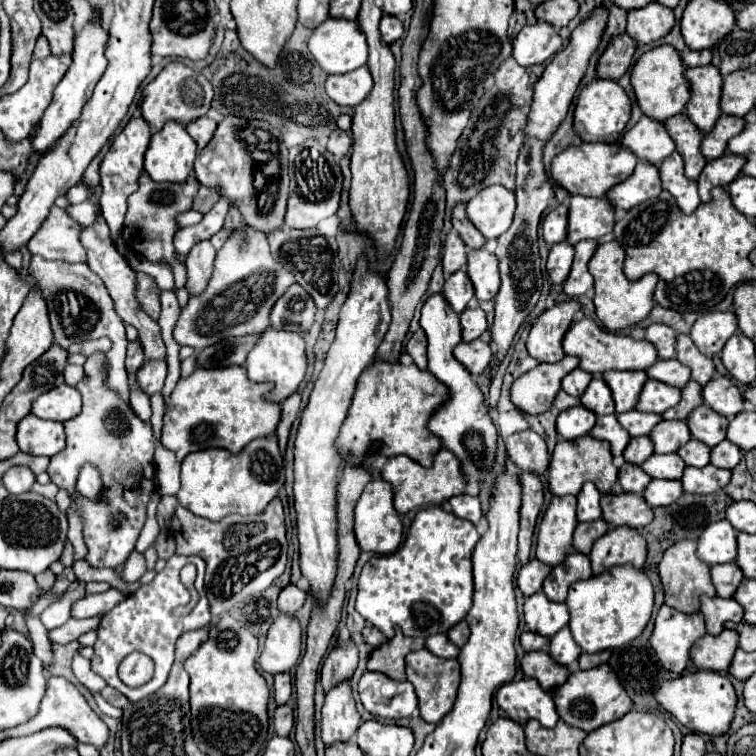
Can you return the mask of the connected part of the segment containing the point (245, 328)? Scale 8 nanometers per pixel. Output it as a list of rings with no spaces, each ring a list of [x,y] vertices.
[[[246,228],[248,248],[240,250],[238,240],[242,234],[232,234],[226,244],[216,252],[214,272],[208,288],[202,296],[190,296],[188,306],[180,312],[174,328],[174,340],[180,346],[192,346],[202,350],[222,338],[260,334],[270,326],[270,308],[278,302],[278,296],[294,284],[294,274],[280,266],[268,248],[268,240],[262,232]]]

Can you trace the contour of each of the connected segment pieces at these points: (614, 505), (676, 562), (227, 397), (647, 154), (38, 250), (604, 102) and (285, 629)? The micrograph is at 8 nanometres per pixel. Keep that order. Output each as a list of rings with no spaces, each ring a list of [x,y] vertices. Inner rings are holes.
[[[604,494],[600,500],[602,506],[602,518],[612,526],[632,526],[642,528],[652,522],[652,508],[646,504],[644,496],[640,494]]]
[[[682,540],[678,544],[672,544],[666,552],[662,562],[658,564],[660,580],[666,594],[666,604],[670,608],[676,608],[680,612],[698,612],[700,610],[700,596],[714,596],[716,588],[710,578],[710,566],[696,556],[698,544],[694,540]]]
[[[244,366],[234,368],[196,368],[190,376],[180,378],[174,392],[168,398],[168,406],[164,412],[164,426],[162,426],[162,446],[176,454],[176,460],[182,462],[186,454],[194,450],[204,450],[212,446],[220,446],[230,450],[232,454],[238,454],[250,440],[268,436],[276,430],[276,424],[280,420],[280,406],[268,404],[262,400],[262,394],[272,390],[272,384],[256,384],[250,382],[246,376]]]
[[[642,116],[634,124],[634,128],[630,128],[624,134],[622,144],[628,150],[632,150],[640,160],[646,160],[646,162],[656,164],[656,166],[662,164],[662,160],[676,150],[664,124],[650,120],[648,116]]]
[[[52,206],[48,218],[40,230],[30,238],[28,250],[46,260],[66,260],[66,262],[86,262],[86,250],[80,244],[82,226],[72,220],[72,216]]]
[[[592,80],[582,88],[574,110],[574,132],[584,142],[618,142],[632,114],[632,100],[616,80]]]
[[[278,616],[270,626],[258,664],[264,672],[280,674],[296,666],[300,656],[300,624],[292,616]]]

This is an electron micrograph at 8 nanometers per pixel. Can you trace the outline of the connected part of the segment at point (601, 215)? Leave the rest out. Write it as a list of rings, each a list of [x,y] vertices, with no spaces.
[[[572,196],[570,200],[570,222],[568,222],[568,242],[576,244],[586,238],[600,240],[614,228],[614,206],[606,196],[594,200],[588,196]]]

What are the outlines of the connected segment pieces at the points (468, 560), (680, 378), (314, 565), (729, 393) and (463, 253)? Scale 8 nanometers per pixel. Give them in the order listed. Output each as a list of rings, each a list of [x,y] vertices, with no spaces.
[[[424,508],[418,512],[406,542],[388,556],[372,556],[360,574],[356,610],[358,614],[376,626],[386,638],[394,636],[394,626],[400,626],[406,636],[426,638],[438,632],[448,632],[460,620],[466,618],[472,606],[472,548],[478,542],[480,534],[474,524],[444,512],[442,508]]]
[[[658,360],[654,366],[646,370],[646,374],[654,380],[660,380],[664,384],[684,388],[690,382],[690,368],[680,364],[678,360]]]
[[[360,260],[358,270],[354,272],[348,300],[344,302],[344,306],[340,310],[336,338],[326,354],[324,368],[314,384],[312,394],[310,394],[310,402],[302,412],[296,442],[294,442],[294,510],[296,510],[298,542],[300,542],[300,570],[302,570],[302,576],[308,580],[314,606],[318,606],[318,608],[326,606],[330,588],[334,586],[336,568],[338,568],[338,524],[336,524],[334,516],[338,512],[336,496],[338,496],[338,474],[340,474],[340,464],[342,464],[342,452],[340,452],[340,448],[336,448],[336,438],[338,438],[342,422],[348,416],[348,408],[352,404],[358,378],[362,376],[366,366],[372,364],[374,354],[388,330],[388,324],[390,324],[390,304],[388,304],[386,280],[378,274],[368,272],[366,262]]]
[[[712,378],[704,388],[702,388],[704,404],[716,410],[718,414],[726,416],[732,420],[738,412],[744,410],[744,398],[738,390],[738,386],[730,378]]]
[[[450,232],[446,242],[444,242],[444,250],[442,250],[442,264],[444,264],[444,274],[452,274],[458,270],[466,270],[466,256],[468,256],[468,248],[462,242],[462,238],[458,236],[458,232]]]

